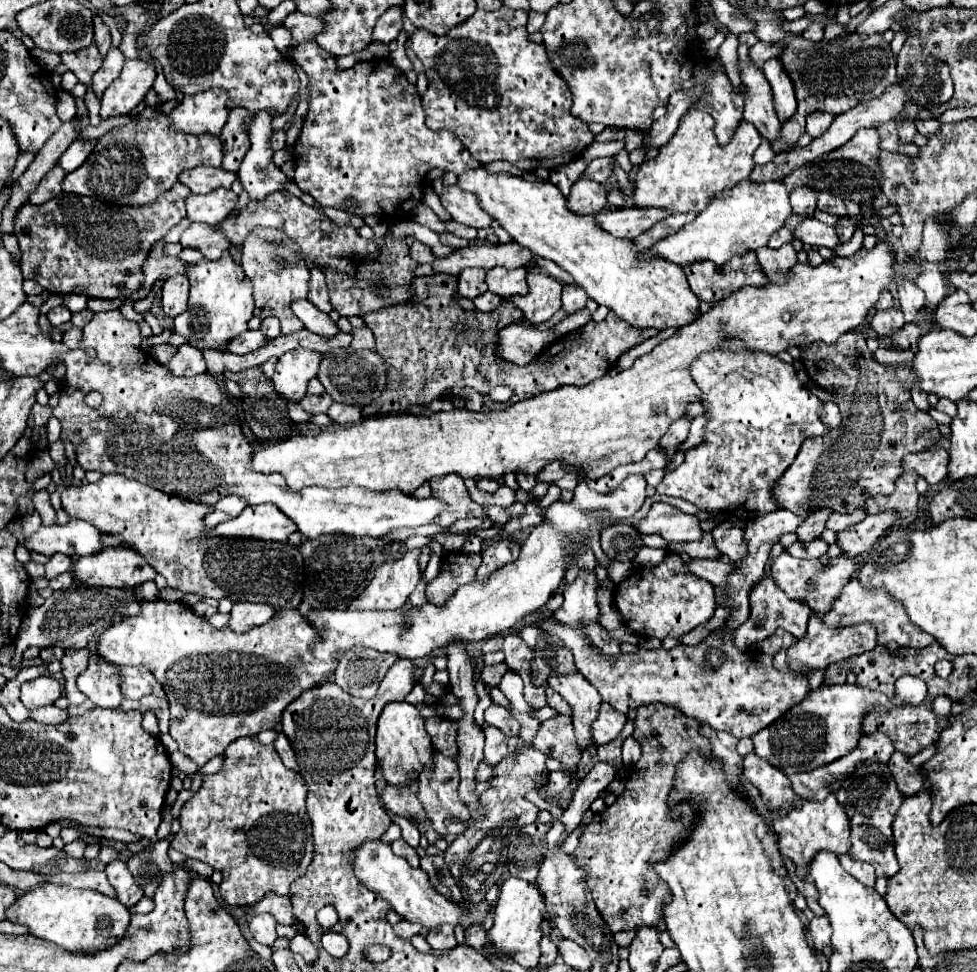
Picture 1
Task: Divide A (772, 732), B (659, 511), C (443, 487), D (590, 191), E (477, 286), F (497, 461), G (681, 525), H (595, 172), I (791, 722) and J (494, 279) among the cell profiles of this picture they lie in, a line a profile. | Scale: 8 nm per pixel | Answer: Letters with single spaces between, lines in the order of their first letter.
A I
B G
C
D
E
F
H
J

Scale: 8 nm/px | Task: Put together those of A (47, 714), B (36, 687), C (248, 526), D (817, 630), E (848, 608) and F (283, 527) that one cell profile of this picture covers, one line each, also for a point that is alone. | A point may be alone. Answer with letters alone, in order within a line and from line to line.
A
B
C F
D
E

